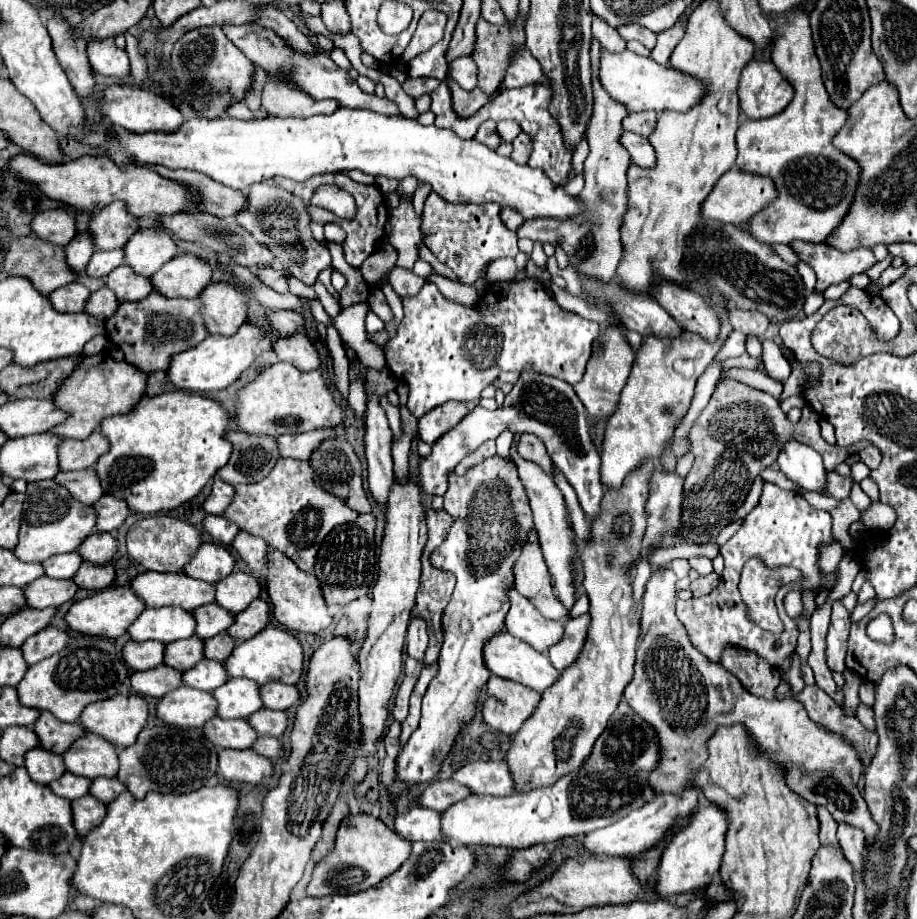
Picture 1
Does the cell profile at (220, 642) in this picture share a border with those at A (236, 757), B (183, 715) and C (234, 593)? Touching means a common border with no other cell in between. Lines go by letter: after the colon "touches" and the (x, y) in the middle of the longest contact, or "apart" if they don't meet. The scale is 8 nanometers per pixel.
A: apart
B: apart
C: apart

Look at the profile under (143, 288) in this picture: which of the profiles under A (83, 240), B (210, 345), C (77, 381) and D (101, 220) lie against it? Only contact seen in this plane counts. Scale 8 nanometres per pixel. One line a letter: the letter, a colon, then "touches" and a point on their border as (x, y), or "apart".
A: apart
B: apart
C: apart
D: apart

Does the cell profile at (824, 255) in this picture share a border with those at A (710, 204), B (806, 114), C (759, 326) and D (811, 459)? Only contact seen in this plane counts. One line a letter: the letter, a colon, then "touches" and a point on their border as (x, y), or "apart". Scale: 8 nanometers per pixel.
A: apart
B: touches (806, 241)
C: apart
D: apart

